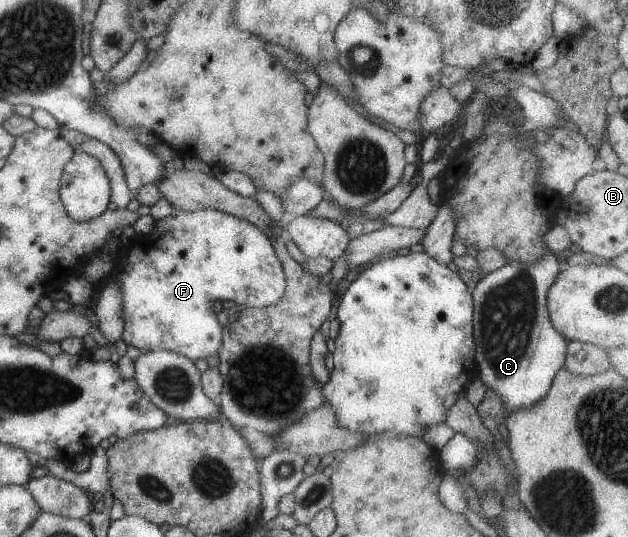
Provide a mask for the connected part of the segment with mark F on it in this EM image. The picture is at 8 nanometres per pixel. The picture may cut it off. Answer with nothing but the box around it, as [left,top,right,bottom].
[112,208,285,362]

